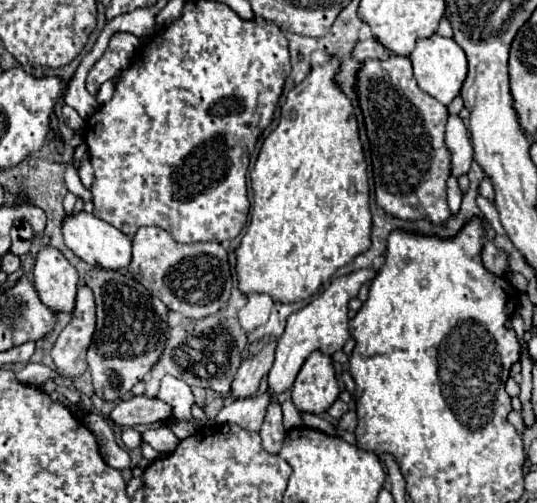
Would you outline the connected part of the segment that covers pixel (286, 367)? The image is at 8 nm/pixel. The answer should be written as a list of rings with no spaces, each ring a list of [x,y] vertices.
[[[361,269],[361,271],[353,271],[349,275],[337,277],[309,305],[305,305],[303,309],[299,309],[299,311],[295,311],[295,313],[289,315],[283,335],[277,339],[275,361],[273,361],[273,367],[271,367],[269,375],[267,375],[271,399],[293,387],[293,381],[295,381],[301,365],[305,363],[305,359],[313,351],[321,351],[325,355],[333,355],[335,351],[339,351],[345,345],[345,341],[351,337],[349,335],[349,317],[347,317],[349,307],[347,307],[347,303],[349,303],[351,297],[357,297],[359,287],[365,281],[371,281],[373,277],[375,277],[373,269]]]

